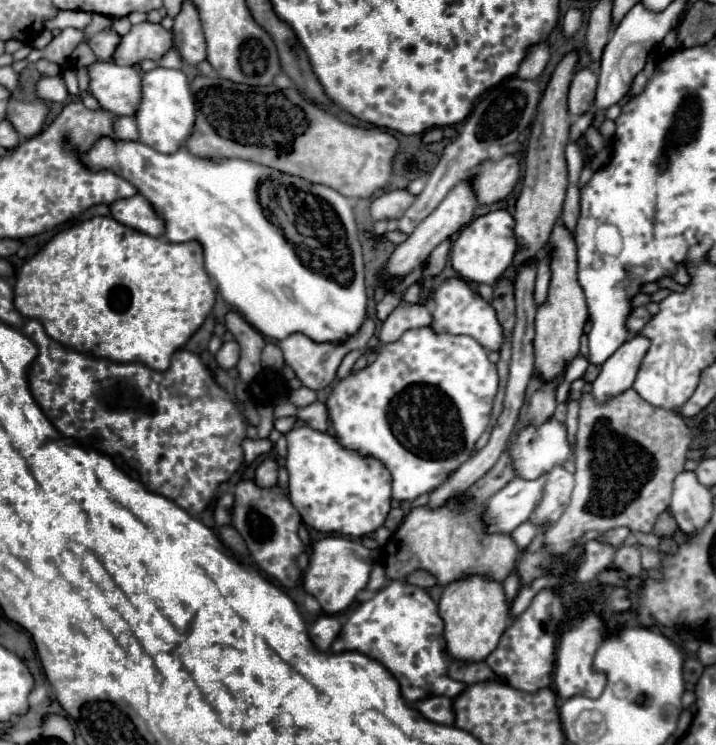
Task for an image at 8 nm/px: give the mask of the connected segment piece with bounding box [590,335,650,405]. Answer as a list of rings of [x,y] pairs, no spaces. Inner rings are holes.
[[[636,335],[600,367],[600,375],[594,379],[590,391],[596,405],[606,403],[610,397],[616,397],[632,387],[648,345],[650,341],[646,337]]]

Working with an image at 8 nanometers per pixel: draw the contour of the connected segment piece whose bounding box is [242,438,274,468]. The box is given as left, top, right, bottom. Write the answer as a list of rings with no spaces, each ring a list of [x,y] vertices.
[[[245,439],[242,442],[244,451],[244,462],[242,467],[250,466],[259,456],[269,453],[274,447],[274,444],[268,440],[250,440]]]

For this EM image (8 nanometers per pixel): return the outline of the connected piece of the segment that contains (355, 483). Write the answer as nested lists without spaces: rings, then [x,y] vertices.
[[[308,425],[288,431],[286,441],[290,501],[306,525],[322,533],[340,533],[350,537],[364,537],[384,525],[390,511],[392,477],[380,461],[344,449],[336,437],[310,429]]]

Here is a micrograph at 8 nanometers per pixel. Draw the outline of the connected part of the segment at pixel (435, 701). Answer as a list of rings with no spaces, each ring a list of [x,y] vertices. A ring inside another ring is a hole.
[[[436,695],[426,701],[418,701],[418,705],[414,705],[414,707],[418,707],[418,711],[434,723],[454,725],[454,701],[450,697]]]

